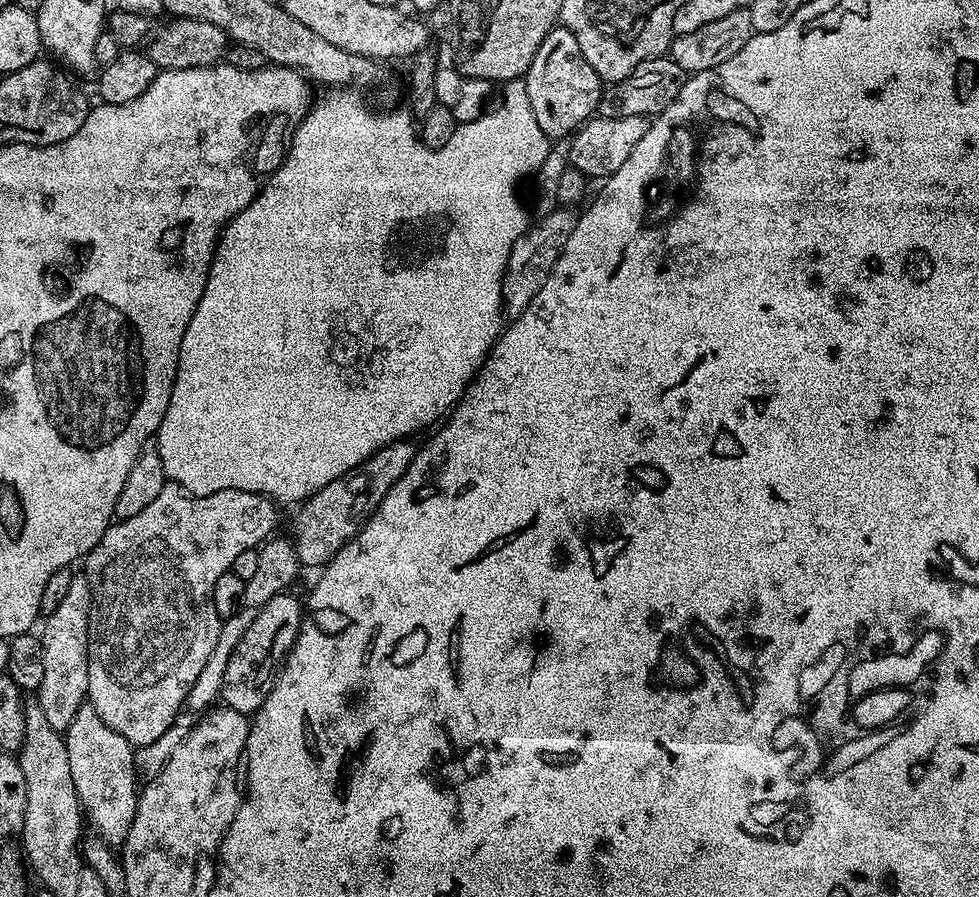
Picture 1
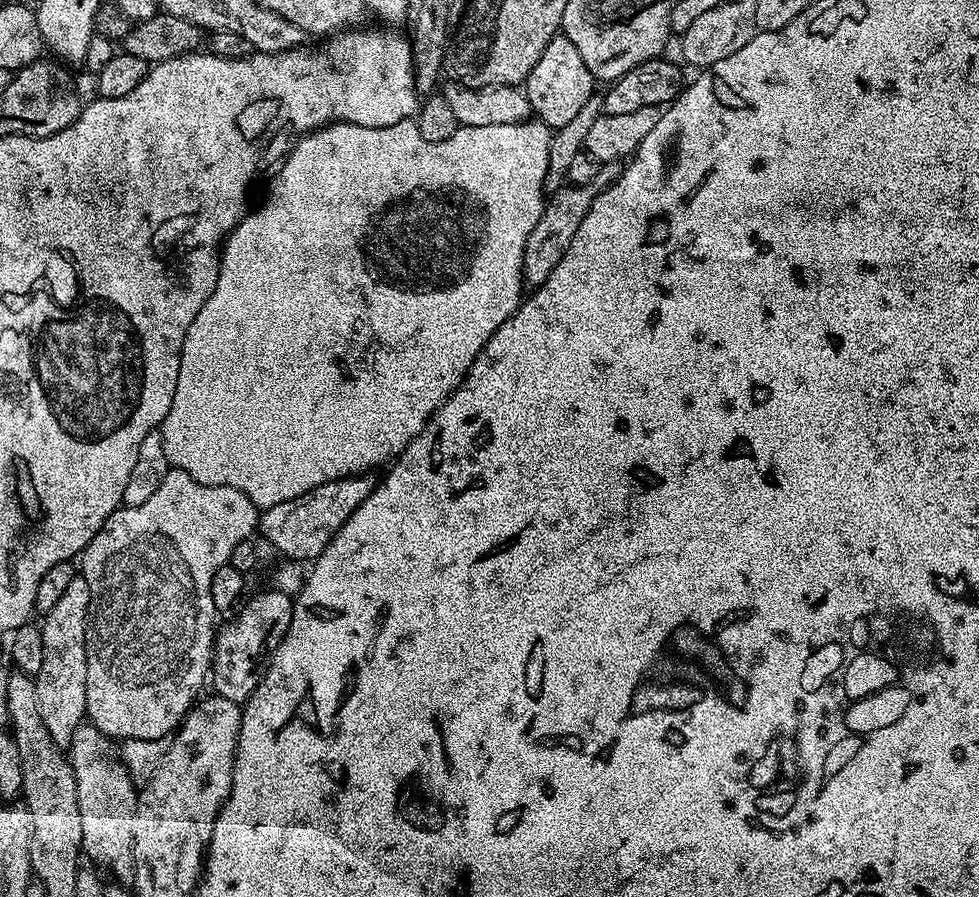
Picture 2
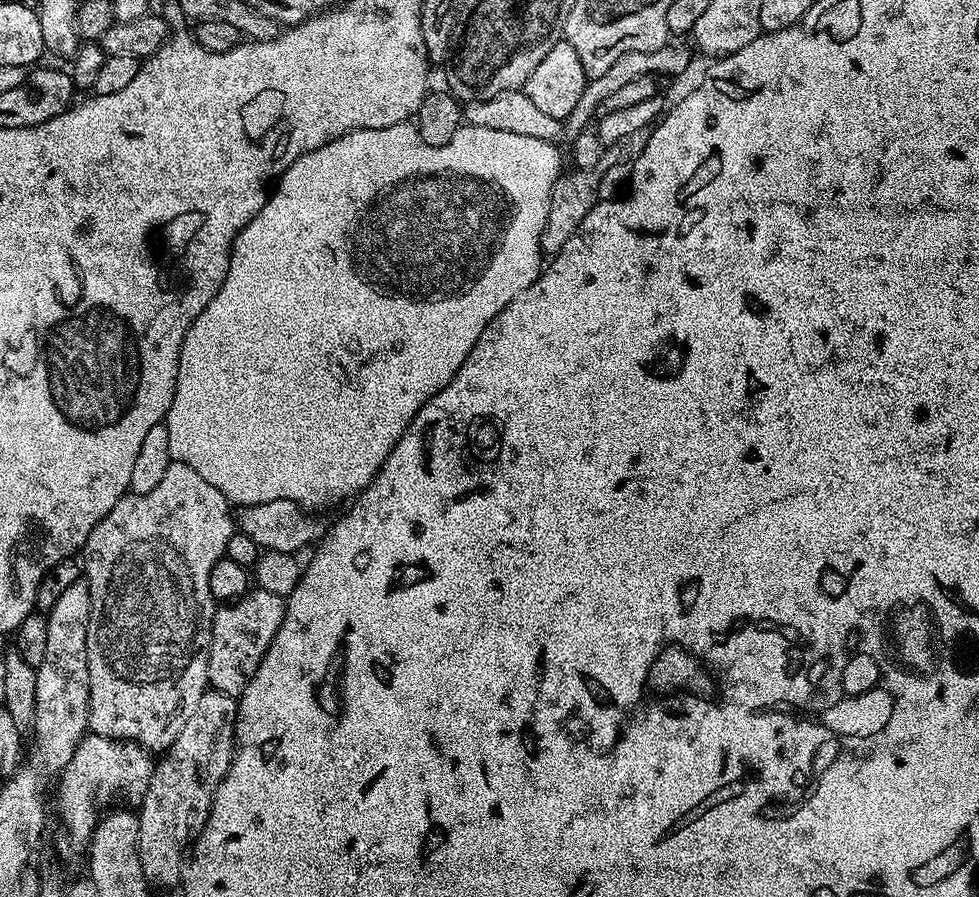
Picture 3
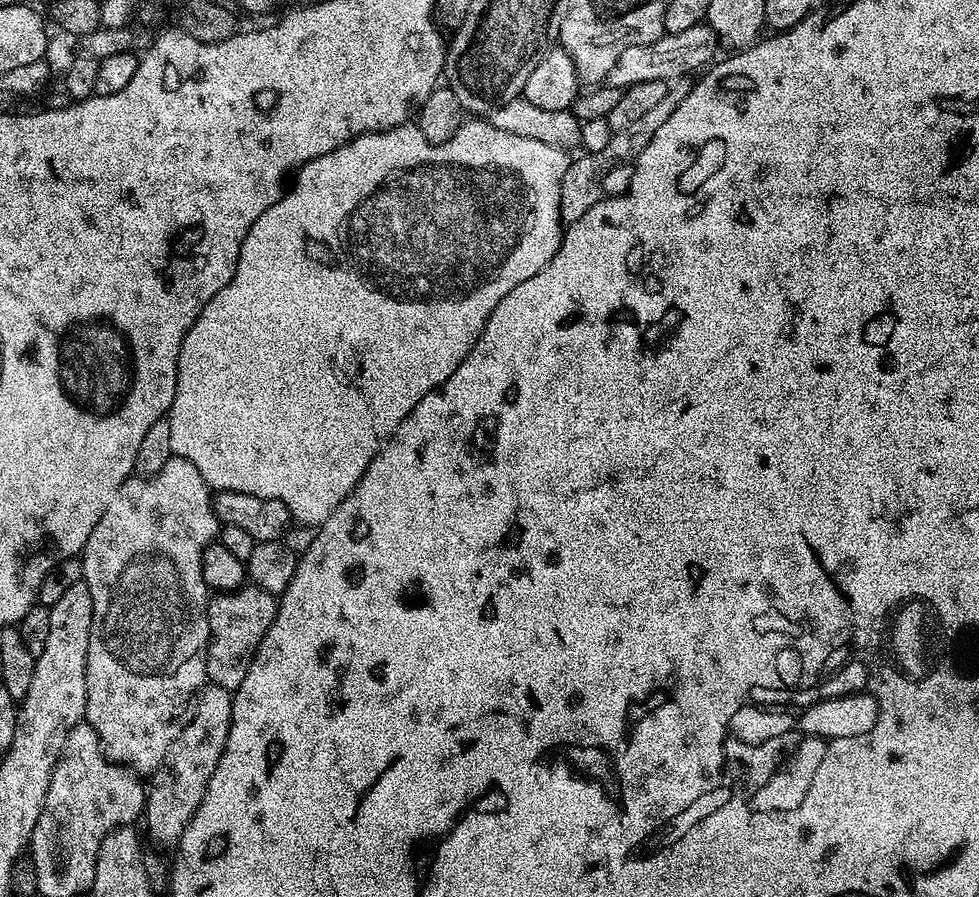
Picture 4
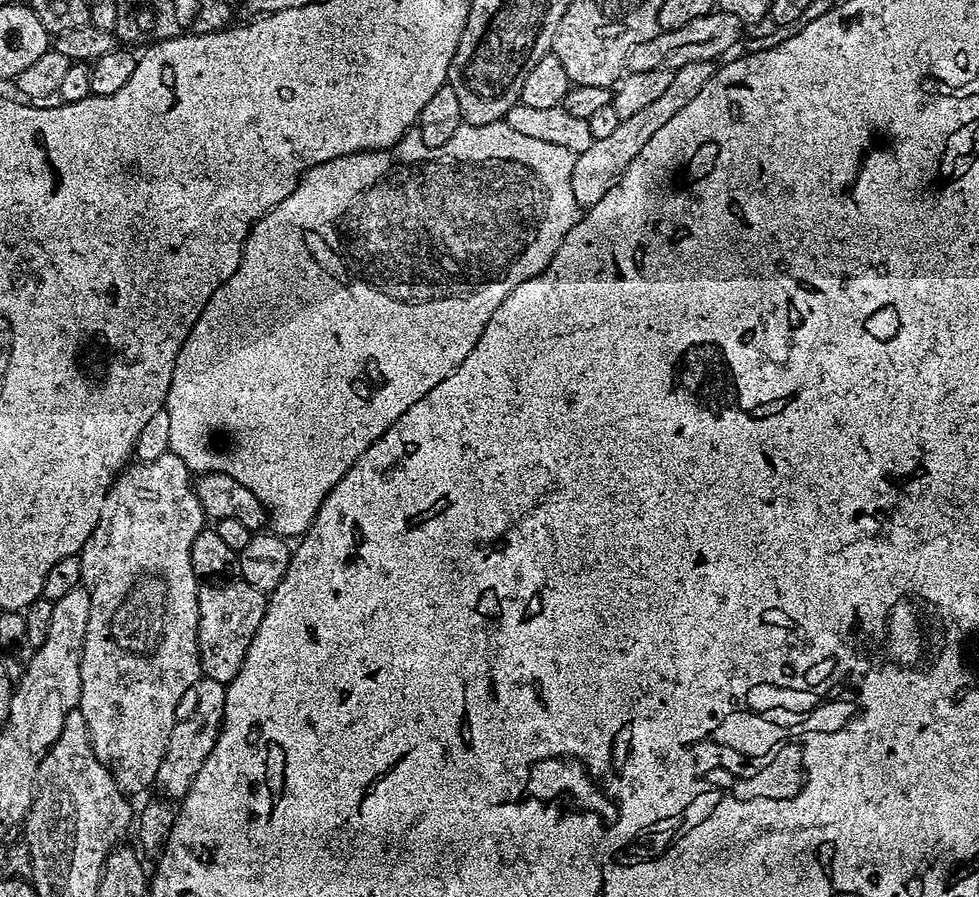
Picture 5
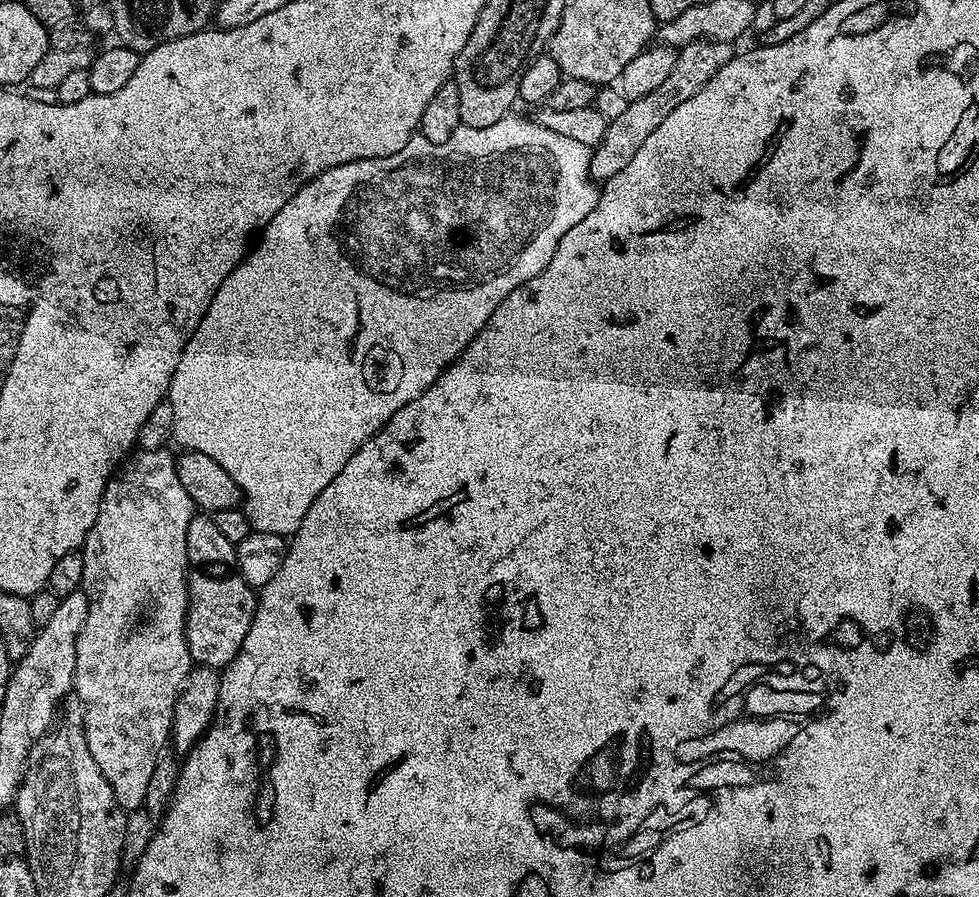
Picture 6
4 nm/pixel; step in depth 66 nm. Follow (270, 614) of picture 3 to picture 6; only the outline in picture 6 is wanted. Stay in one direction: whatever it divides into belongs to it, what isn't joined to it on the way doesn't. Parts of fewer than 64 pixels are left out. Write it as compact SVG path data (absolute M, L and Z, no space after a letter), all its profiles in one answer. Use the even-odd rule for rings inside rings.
M196 570L188 577L186 642L193 661L206 668L222 670L238 654L250 622L254 622L258 592L238 574L207 576L204 572L207 571Z

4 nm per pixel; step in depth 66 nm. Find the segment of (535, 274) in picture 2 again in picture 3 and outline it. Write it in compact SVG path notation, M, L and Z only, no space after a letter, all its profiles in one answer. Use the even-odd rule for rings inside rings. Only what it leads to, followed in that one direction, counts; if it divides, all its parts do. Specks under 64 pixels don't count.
M647 128L636 130L634 134L619 140L617 144L605 147L599 168L576 168L571 170L572 172L565 171L560 179L554 182L554 190L550 190L550 214L546 216L546 226L540 239L540 251L545 257L555 256L562 250L562 246L566 246L566 242L570 242L570 238L574 238L574 230L582 226L582 218L586 218L586 214L590 214L590 210L598 202L598 197L601 195L600 174L610 171L612 164L618 163L619 160L631 161L640 156L649 135Z

